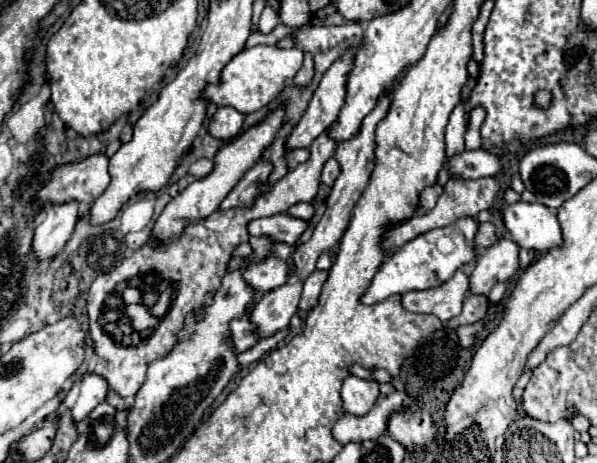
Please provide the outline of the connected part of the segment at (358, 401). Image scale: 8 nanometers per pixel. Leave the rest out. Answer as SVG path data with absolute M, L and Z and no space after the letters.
M347 375L343 381L341 397L347 413L365 415L373 407L379 395L381 395L379 383L373 379L359 379L355 375Z

